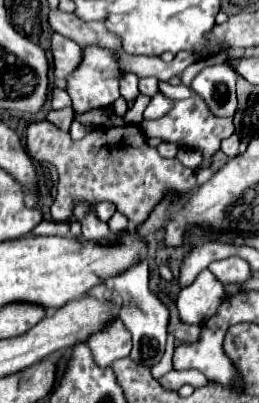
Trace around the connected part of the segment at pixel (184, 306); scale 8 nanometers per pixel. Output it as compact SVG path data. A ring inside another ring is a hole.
M203 269L193 285L181 289L177 295L177 309L181 321L201 325L217 313L223 297L223 285L213 277L209 269Z

